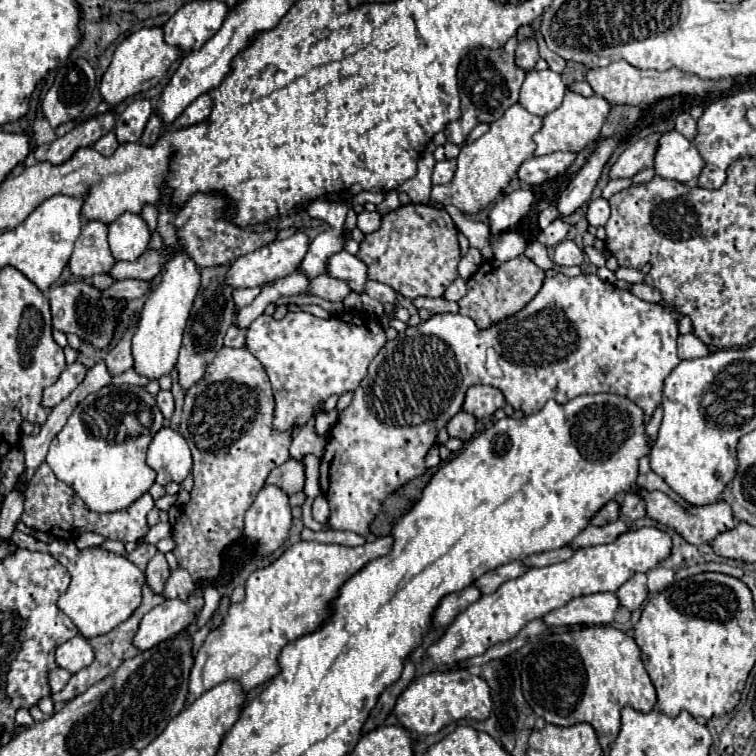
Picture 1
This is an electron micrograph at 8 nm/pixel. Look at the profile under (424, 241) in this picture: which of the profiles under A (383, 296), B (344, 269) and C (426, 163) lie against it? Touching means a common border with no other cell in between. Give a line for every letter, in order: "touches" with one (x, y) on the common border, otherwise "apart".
A: touches (385, 284)
B: touches (365, 264)
C: touches (418, 202)

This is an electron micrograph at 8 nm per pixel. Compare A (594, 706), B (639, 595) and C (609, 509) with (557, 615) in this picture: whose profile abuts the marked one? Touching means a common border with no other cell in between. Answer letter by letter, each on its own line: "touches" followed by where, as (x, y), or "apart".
A: touches (596, 625)
B: touches (617, 598)
C: apart

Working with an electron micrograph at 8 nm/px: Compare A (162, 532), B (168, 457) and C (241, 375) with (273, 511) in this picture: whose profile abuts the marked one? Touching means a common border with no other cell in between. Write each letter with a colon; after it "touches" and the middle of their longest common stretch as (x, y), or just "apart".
A: apart
B: apart
C: touches (247, 510)

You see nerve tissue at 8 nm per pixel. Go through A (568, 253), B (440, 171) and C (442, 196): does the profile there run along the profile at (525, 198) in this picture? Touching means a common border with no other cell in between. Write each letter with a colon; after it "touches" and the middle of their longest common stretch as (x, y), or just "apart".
A: apart
B: apart
C: touches (496, 200)

